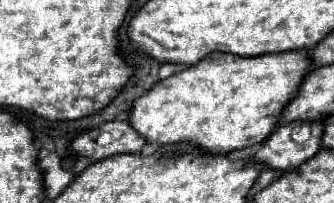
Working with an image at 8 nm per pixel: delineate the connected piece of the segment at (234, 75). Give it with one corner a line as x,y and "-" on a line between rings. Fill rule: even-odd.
213,52
199,64
183,68
181,72
157,82
149,92
139,96
129,110
129,126
135,128
147,144
173,146
173,144
193,144
205,154
229,154
231,150
241,150
263,142
279,122
283,106
293,98
305,72
311,68
311,60
305,52
283,52
265,54
255,58
241,58
223,52

